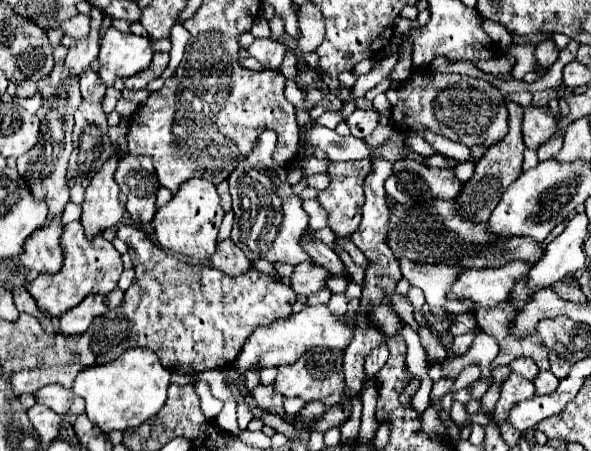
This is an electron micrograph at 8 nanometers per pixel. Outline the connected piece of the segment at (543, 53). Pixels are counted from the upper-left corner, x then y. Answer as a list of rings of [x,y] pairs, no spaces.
[[[542,41],[542,43],[538,43],[538,47],[536,47],[536,59],[538,59],[538,63],[542,65],[542,67],[550,67],[556,59],[558,59],[558,47],[554,45],[554,41]]]

